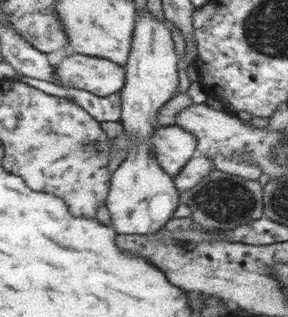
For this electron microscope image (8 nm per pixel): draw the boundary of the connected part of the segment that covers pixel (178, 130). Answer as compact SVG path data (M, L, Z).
M160 126L150 140L159 166L169 176L177 176L197 153L197 139L180 126Z

